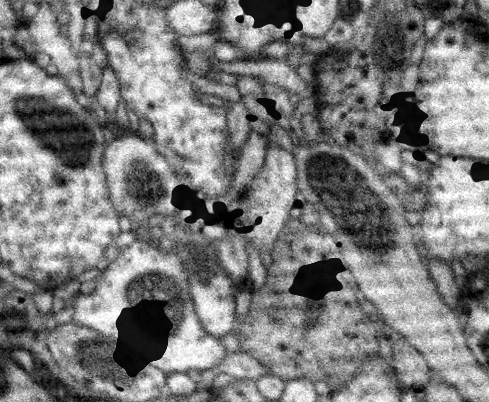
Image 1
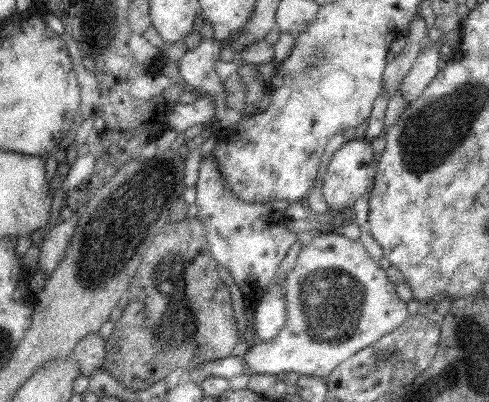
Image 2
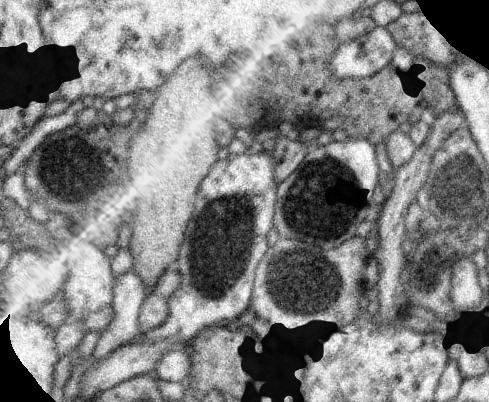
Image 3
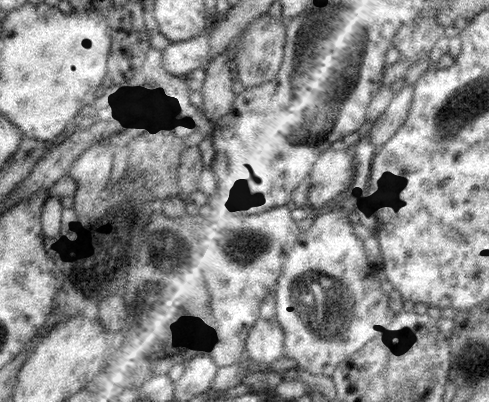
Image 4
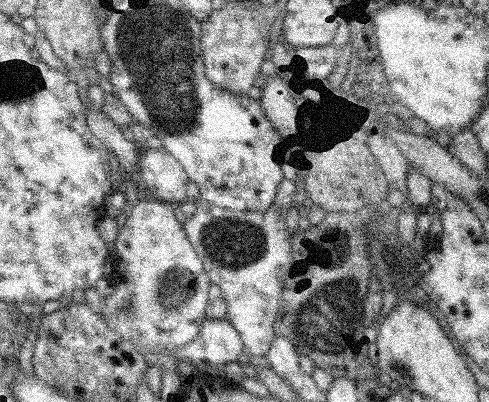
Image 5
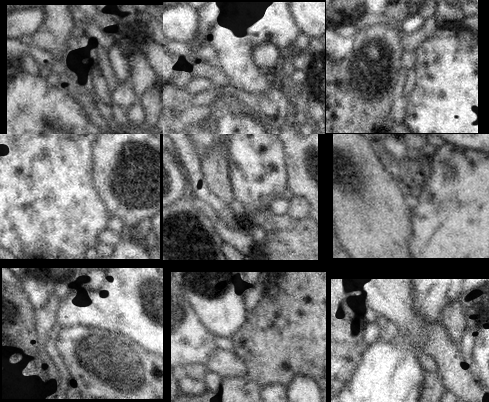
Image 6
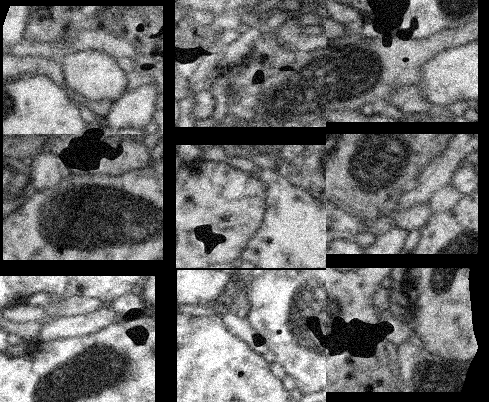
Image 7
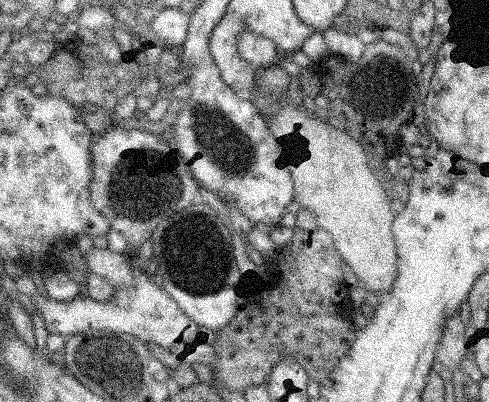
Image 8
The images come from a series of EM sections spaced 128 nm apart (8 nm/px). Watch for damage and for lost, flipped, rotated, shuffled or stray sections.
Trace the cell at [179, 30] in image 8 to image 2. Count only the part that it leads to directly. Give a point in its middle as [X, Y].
[293, 13]

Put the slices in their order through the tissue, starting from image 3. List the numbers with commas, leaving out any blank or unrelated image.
3, 8, 6, 1, 2, 7, 4, 5

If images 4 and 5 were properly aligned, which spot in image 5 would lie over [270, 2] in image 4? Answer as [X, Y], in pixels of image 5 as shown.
[221, 7]

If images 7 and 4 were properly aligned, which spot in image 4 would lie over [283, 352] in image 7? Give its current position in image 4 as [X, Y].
[371, 282]

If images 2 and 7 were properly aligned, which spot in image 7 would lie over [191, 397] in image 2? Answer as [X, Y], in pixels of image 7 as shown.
[435, 206]

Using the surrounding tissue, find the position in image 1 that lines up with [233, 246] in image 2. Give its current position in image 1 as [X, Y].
[255, 246]

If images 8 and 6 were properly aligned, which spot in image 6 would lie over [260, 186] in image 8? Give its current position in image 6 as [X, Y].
[251, 177]

